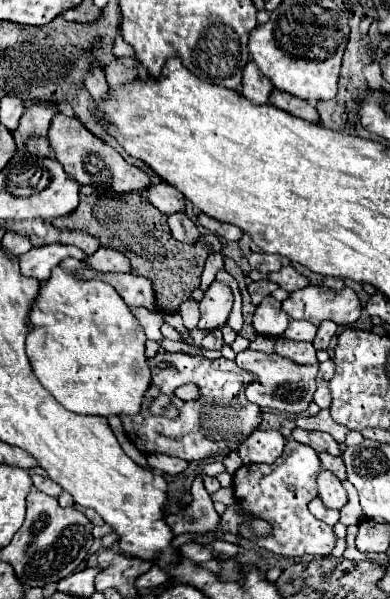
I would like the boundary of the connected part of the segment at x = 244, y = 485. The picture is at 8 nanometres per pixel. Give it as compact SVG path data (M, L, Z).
M287 442L283 456L273 464L243 464L233 476L233 488L239 506L245 514L271 522L273 534L267 538L255 538L247 528L241 528L239 534L279 556L329 556L335 546L333 528L317 520L307 510L307 504L317 496L315 478L319 472L321 462L317 452L299 442Z

